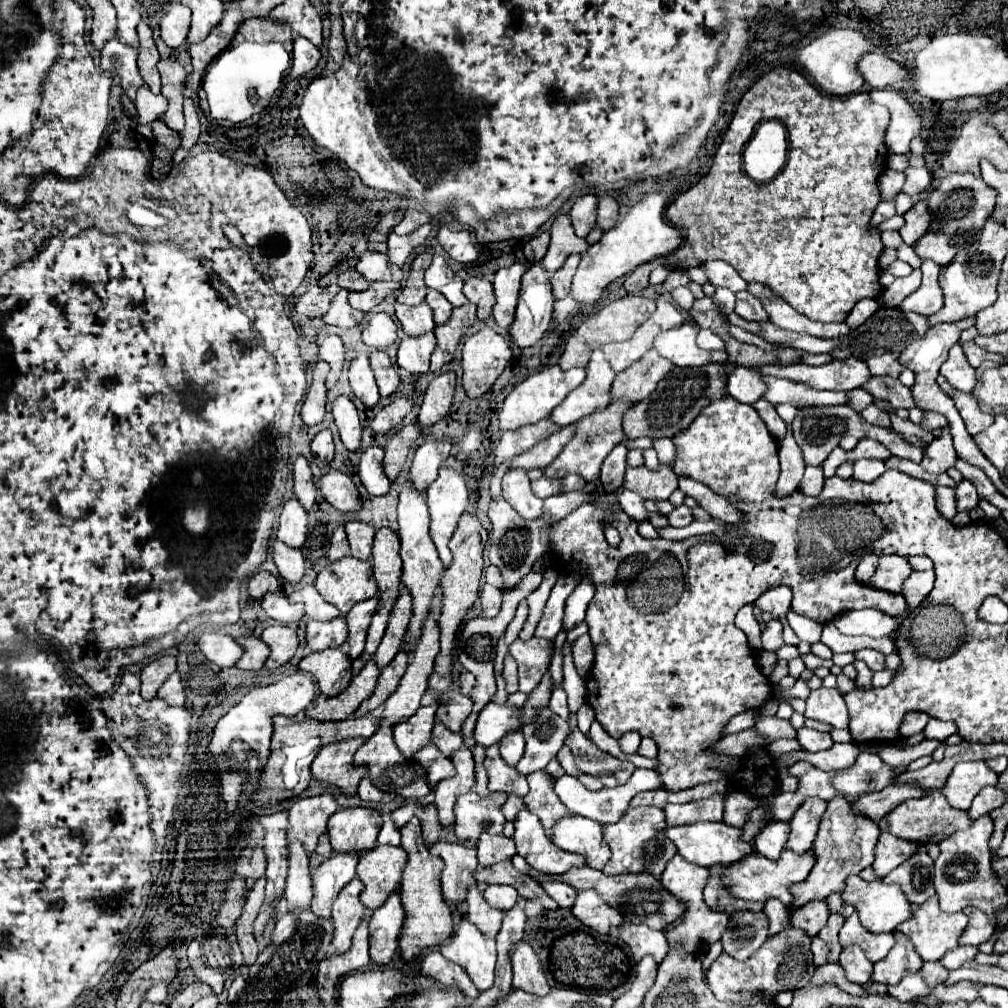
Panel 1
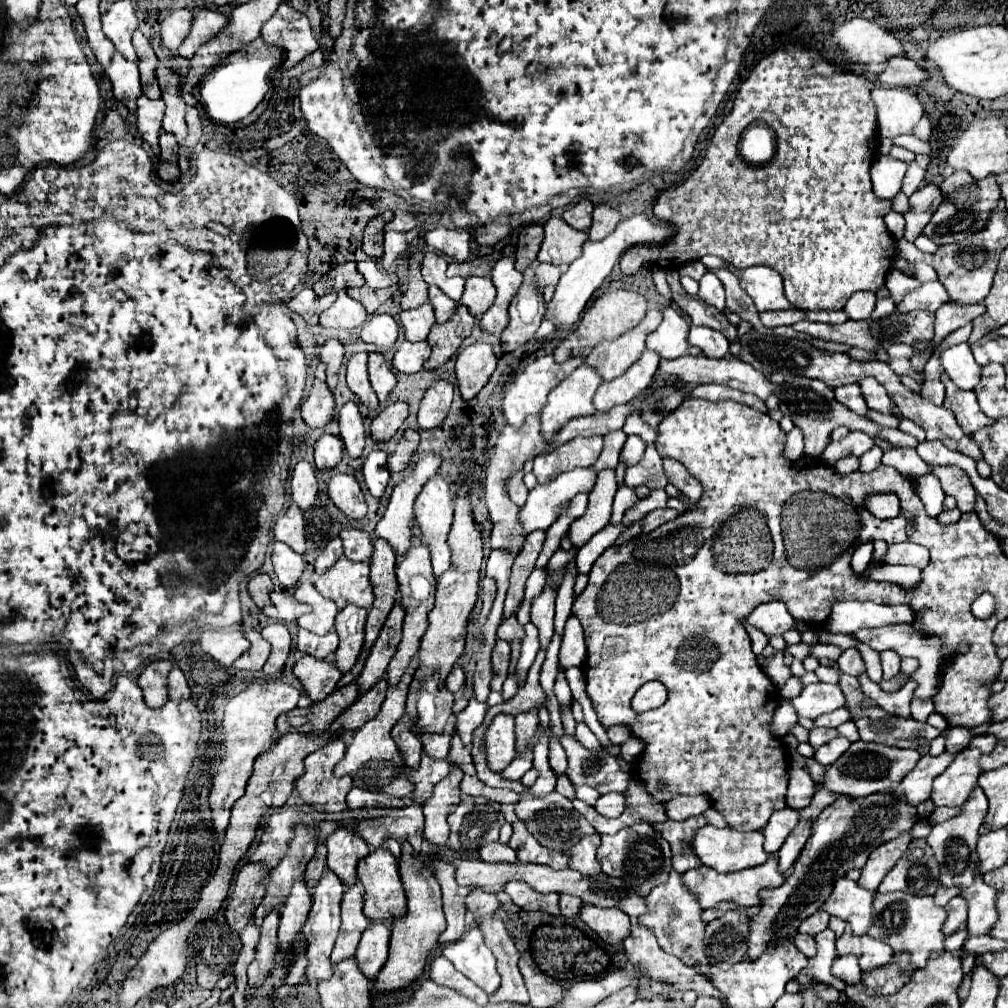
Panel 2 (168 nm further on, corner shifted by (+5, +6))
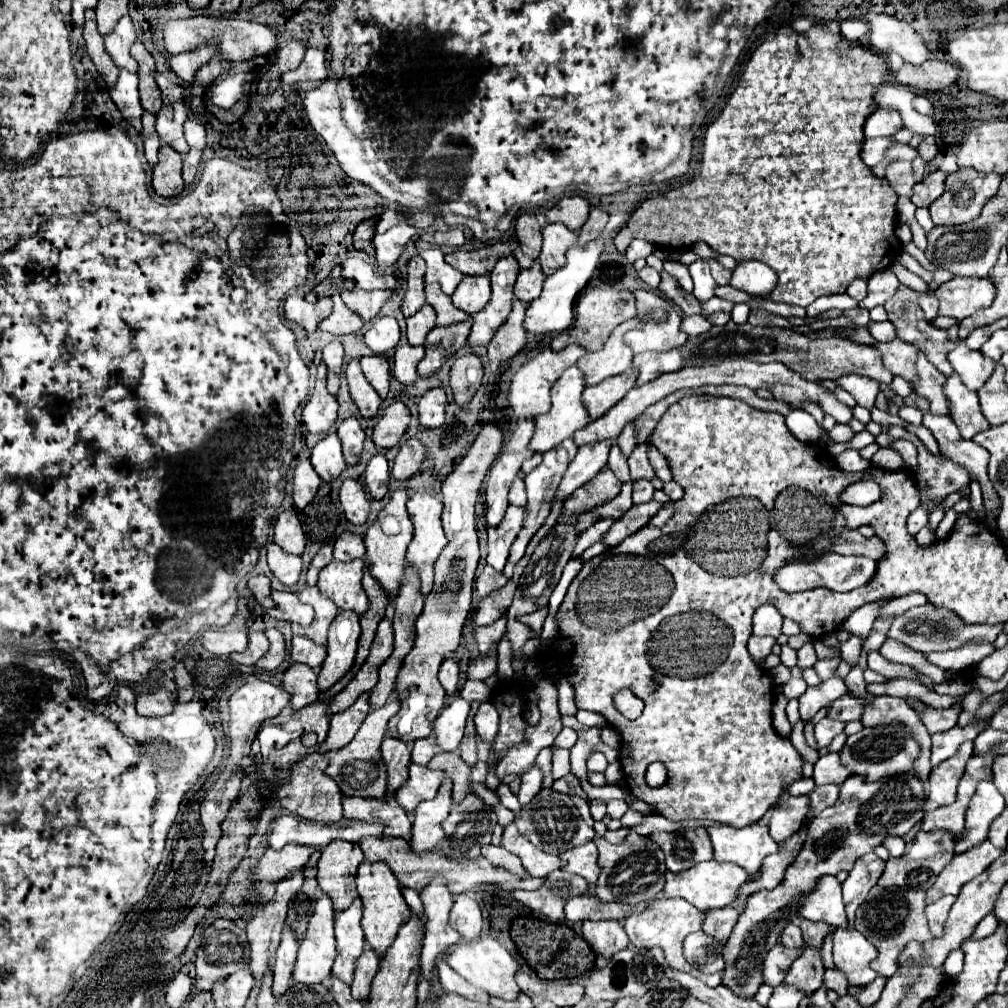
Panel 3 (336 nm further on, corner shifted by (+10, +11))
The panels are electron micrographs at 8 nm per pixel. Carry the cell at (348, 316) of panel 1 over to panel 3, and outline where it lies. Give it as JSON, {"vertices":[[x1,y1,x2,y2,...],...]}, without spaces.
{"vertices":[[340,294,332,296,334,300,334,310,332,314,320,322,320,330,322,332,330,332,334,336,342,336,342,334,354,334,360,332,364,328,364,322,360,320,358,314,354,314,352,310,348,310,340,298]]}

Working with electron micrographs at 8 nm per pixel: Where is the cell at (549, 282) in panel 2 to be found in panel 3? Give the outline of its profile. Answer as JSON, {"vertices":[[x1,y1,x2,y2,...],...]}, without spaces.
{"vertices":[[536,260,532,268,528,270,520,270,516,286,514,286,514,296,526,304,530,304,534,298,540,296,542,292,542,282,544,282,544,274,540,270,540,262]]}

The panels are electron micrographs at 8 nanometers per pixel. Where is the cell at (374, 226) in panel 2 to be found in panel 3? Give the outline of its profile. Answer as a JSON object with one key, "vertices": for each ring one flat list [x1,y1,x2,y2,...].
{"vertices":[[370,218,370,220,360,222,354,230,354,248,360,252,366,252,368,256,374,256,374,246,372,246,374,228,376,228,376,220]]}

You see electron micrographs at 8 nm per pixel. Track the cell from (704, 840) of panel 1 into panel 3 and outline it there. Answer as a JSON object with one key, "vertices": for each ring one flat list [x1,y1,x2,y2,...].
{"vertices":[[716,824,708,828,708,834,714,844,714,860,738,864,748,874,758,872,762,860,778,850,778,844,768,834,768,826,760,824,744,828]]}

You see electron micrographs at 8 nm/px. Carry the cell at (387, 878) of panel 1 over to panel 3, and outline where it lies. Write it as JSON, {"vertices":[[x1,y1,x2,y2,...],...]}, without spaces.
{"vertices":[[362,862,358,868,358,874,356,874,356,888,358,888,358,896,362,898,362,904,364,904,362,928,366,934,366,942,382,958,386,954,386,950,392,946,400,926,404,926,408,922,408,918,412,916,410,908,402,898,396,876,384,862,376,862,376,864]]}

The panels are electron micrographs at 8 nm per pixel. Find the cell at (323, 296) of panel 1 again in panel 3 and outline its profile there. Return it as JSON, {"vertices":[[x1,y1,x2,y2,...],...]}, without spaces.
{"vertices":[[292,292,286,298,286,318,300,324,304,330,314,332,318,328,318,322,328,318,332,312,332,300,330,298,318,298,316,302,306,302,304,296,298,292]]}

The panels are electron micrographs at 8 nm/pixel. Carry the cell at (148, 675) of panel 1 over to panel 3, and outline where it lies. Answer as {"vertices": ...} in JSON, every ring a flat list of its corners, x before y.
{"vertices":[[162,676,162,686,154,692,148,694,138,694,136,696,136,710,140,716,166,716,174,710,174,696,178,700,178,690,174,680,168,676]]}

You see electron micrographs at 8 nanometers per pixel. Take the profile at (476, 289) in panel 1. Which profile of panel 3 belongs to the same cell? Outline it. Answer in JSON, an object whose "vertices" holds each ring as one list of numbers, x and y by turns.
{"vertices":[[464,276,456,292,452,294,452,302,468,314,480,312,488,304,488,300,490,300,488,276]]}

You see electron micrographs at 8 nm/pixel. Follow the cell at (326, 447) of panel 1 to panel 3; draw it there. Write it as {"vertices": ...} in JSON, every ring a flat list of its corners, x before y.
{"vertices":[[328,434,324,440,320,440,314,446,312,466,324,482,332,482,334,478,338,478,344,472,346,462,342,458,342,446,336,434]]}

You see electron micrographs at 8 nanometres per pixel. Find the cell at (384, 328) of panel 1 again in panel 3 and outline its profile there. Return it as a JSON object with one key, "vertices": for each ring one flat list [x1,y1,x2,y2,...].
{"vertices":[[376,316,364,332,364,342,368,344,370,350,374,350,376,354,384,354,392,348,398,346,400,340,400,326,396,322,396,318,390,316]]}

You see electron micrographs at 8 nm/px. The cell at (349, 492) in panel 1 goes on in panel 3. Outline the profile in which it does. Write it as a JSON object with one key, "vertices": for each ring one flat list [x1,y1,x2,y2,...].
{"vertices":[[344,480,340,488,340,502,344,508,344,514,348,522,352,524,364,524,370,514,370,500,366,498,366,492,360,482,356,480]]}

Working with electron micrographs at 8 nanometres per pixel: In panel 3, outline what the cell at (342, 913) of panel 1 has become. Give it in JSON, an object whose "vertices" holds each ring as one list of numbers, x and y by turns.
{"vertices":[[356,898,352,906,344,912,338,912,334,920,338,956,332,968,332,976,348,984,352,984,352,974,356,970,356,958,360,958,360,954,364,952,364,944,366,944,360,918,362,918,362,900]]}

